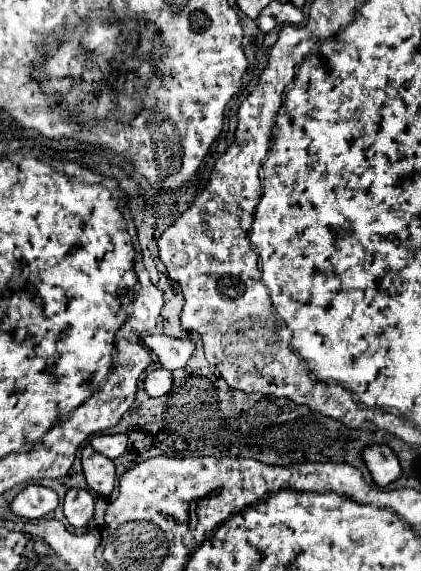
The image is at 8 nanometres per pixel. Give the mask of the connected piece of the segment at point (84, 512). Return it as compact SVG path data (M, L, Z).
M69 489L67 491L63 511L65 511L67 521L73 527L87 525L93 517L93 509L95 509L95 499L89 491L85 491L85 489Z

